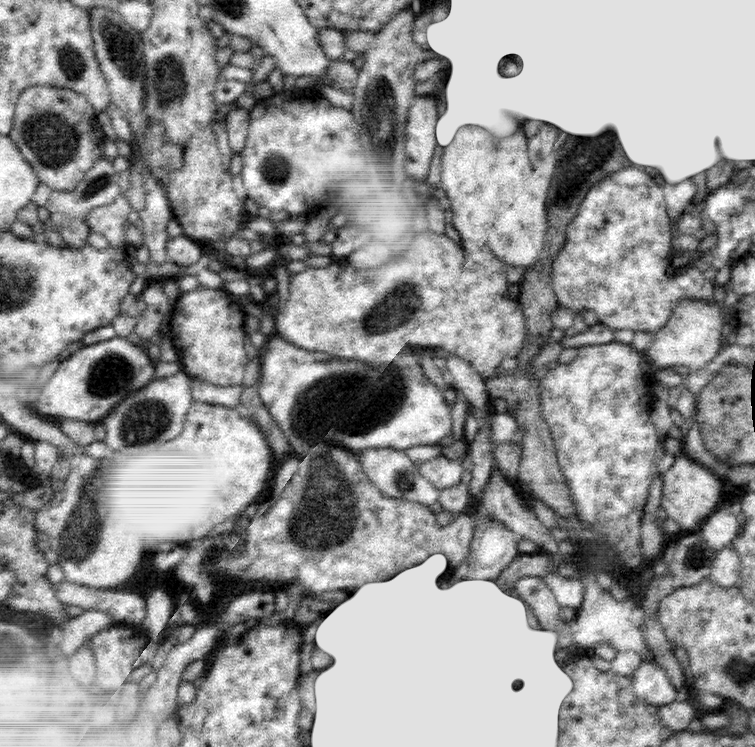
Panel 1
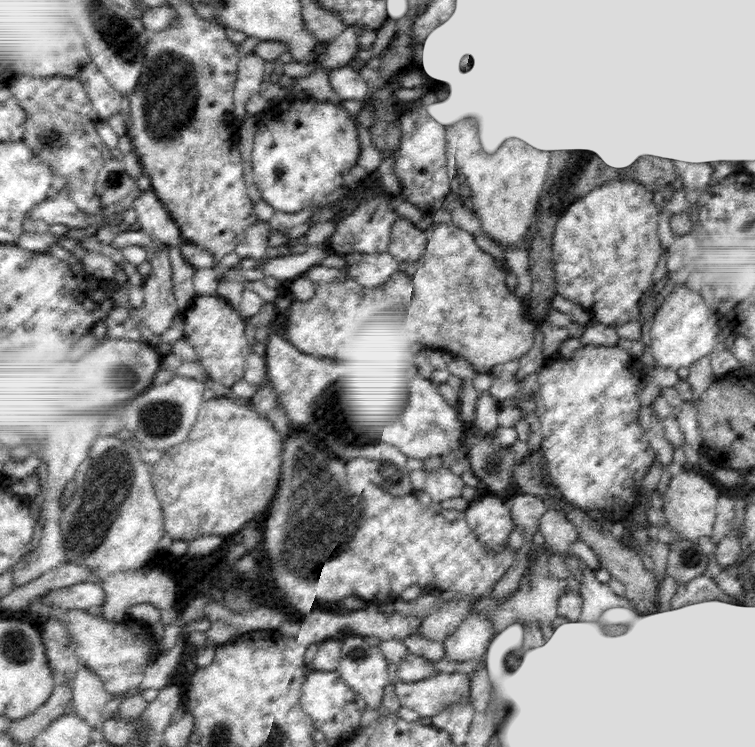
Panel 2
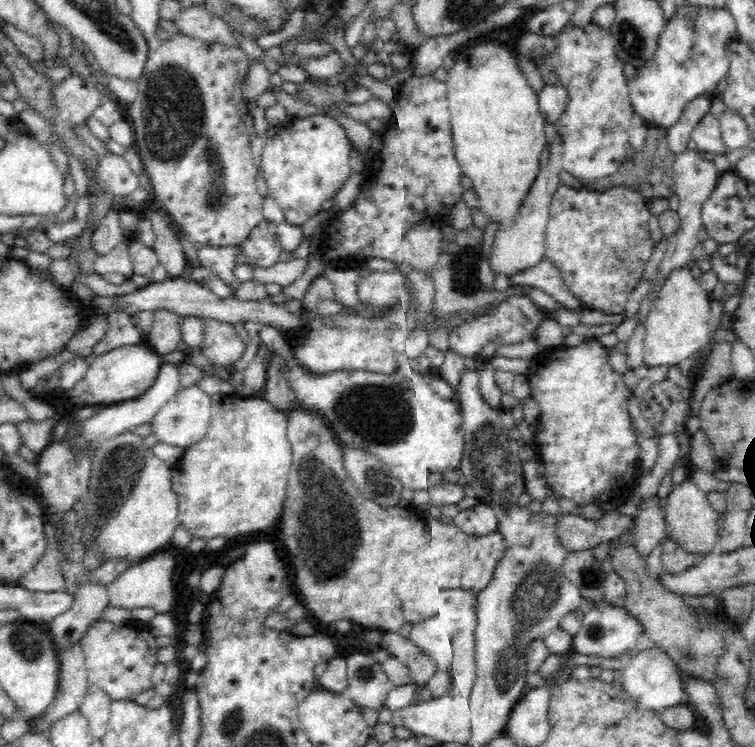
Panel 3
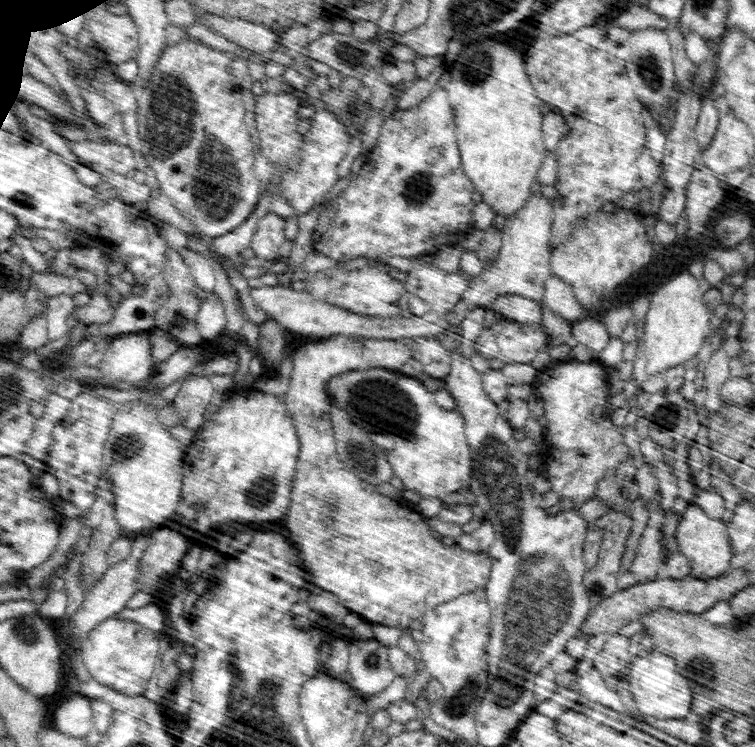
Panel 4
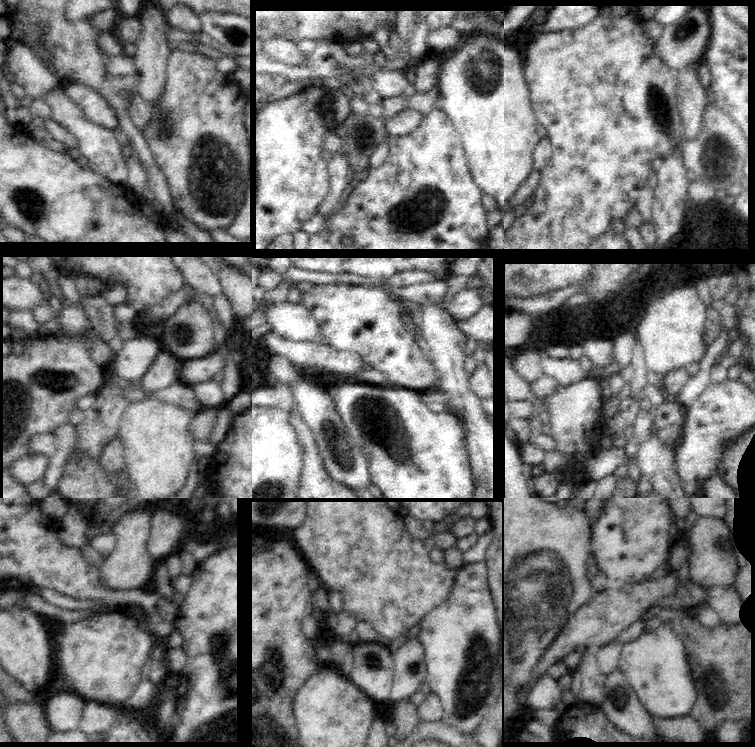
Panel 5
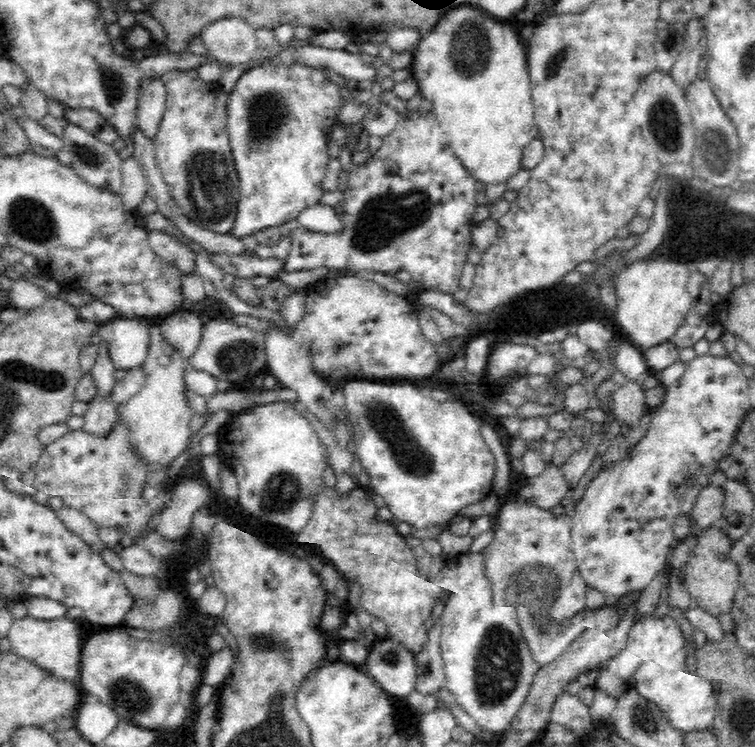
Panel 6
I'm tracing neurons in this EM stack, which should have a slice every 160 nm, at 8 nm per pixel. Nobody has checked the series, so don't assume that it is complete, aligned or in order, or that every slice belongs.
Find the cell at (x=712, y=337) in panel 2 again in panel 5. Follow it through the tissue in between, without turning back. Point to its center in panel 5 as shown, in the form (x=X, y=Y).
(x=672, y=337)

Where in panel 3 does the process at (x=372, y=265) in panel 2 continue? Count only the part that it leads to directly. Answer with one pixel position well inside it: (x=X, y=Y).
(x=377, y=290)

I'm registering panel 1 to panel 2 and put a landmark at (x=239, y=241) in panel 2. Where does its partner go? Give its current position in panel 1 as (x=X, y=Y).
(x=234, y=243)

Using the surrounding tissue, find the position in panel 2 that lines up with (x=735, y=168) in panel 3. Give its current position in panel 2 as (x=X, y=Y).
(x=740, y=170)

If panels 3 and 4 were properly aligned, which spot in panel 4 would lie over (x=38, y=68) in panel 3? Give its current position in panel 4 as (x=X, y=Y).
(x=36, y=57)

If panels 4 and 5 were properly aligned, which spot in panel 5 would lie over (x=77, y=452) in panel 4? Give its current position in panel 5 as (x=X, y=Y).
(x=79, y=460)

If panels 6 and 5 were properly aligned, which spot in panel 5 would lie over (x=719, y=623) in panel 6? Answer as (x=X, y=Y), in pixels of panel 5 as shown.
(x=727, y=620)

